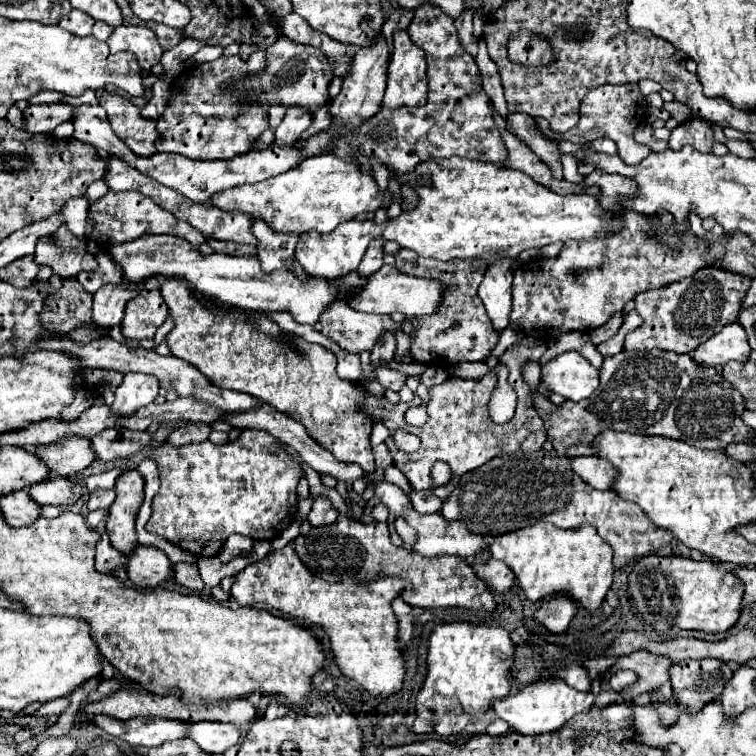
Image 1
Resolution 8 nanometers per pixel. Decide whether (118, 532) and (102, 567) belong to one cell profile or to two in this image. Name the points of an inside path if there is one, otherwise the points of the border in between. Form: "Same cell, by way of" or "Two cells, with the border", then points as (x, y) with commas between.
Two cells, with the border (107, 532), (111, 545), (113, 545), (113, 547), (117, 549), (117, 551), (120, 551), (121, 553), (124, 553), (126, 556), (128, 556)

